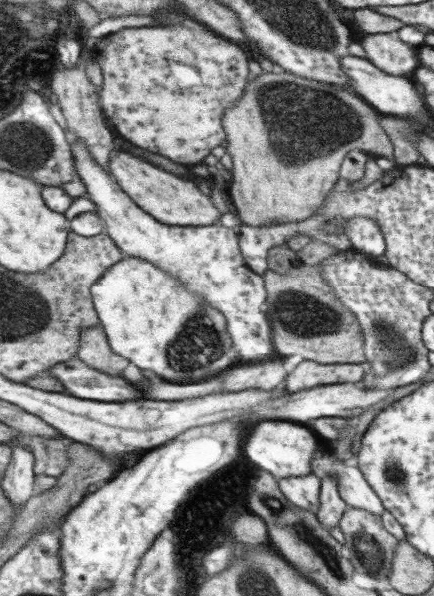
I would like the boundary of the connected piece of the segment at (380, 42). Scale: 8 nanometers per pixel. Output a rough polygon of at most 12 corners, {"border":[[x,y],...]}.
{"border":[[395,32],[366,34],[366,59],[391,76],[418,67],[416,46]]}

